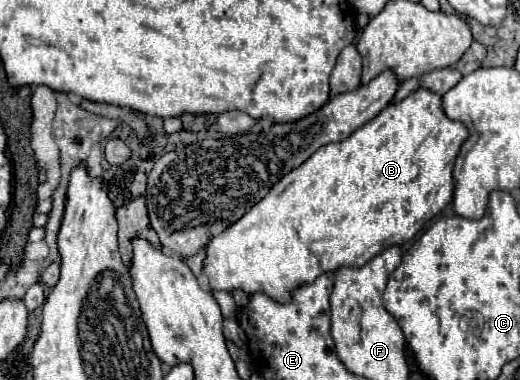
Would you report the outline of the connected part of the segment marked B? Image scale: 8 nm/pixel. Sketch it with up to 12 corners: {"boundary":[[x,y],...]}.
{"boundary":[[412,91],[206,243],[214,291],[294,289],[452,203],[466,125]]}

